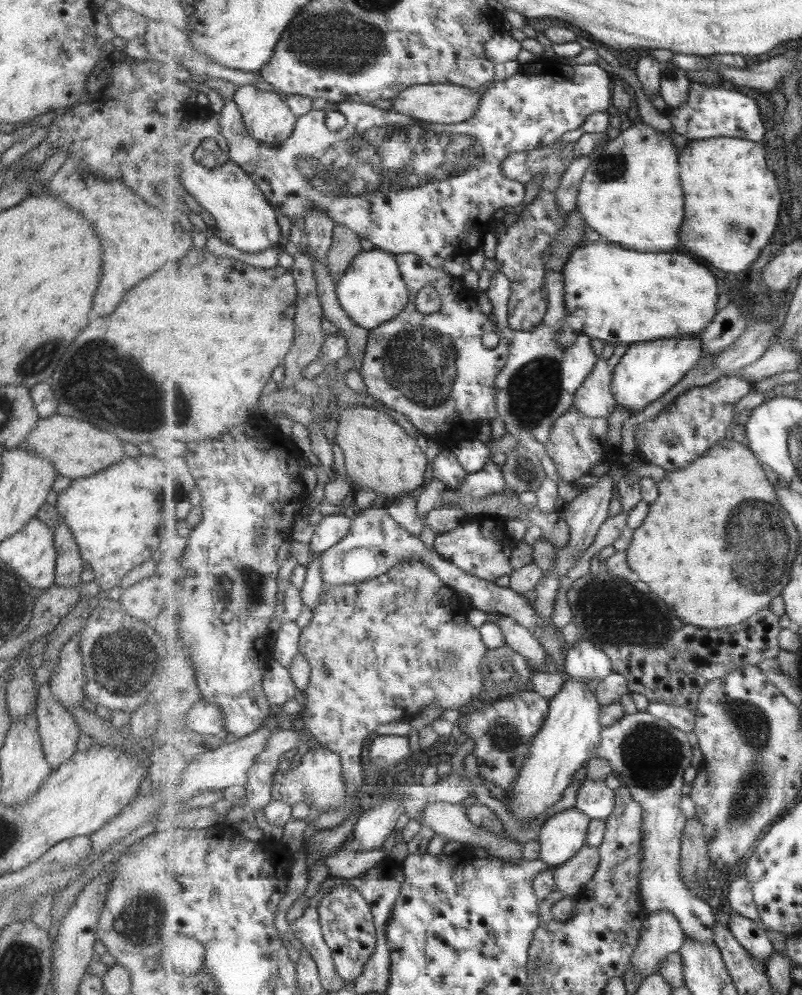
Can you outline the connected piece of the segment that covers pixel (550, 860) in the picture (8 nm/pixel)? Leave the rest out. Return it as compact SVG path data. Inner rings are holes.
M577 808L559 812L540 829L541 857L552 867L565 865L588 843L588 830L592 819Z

